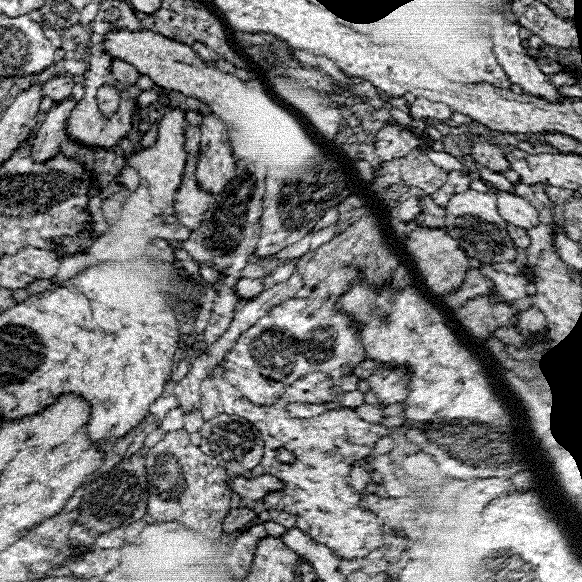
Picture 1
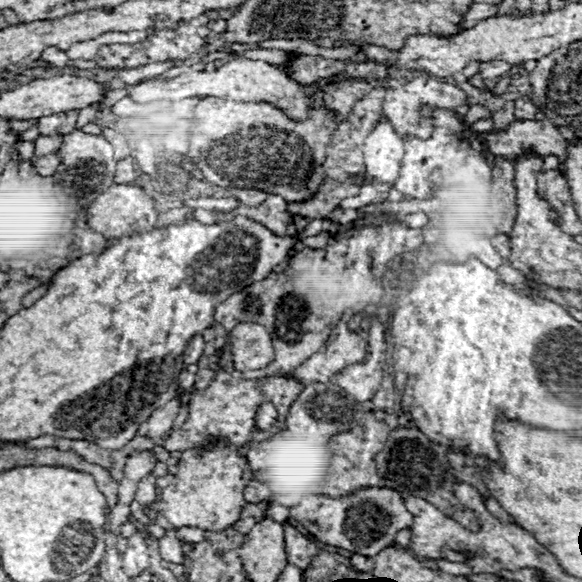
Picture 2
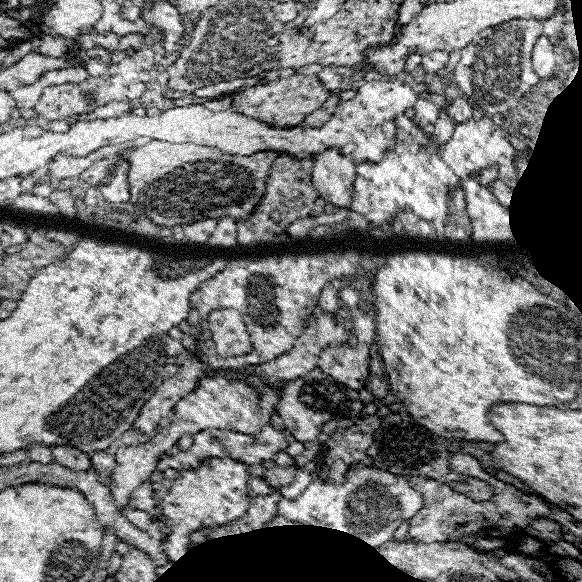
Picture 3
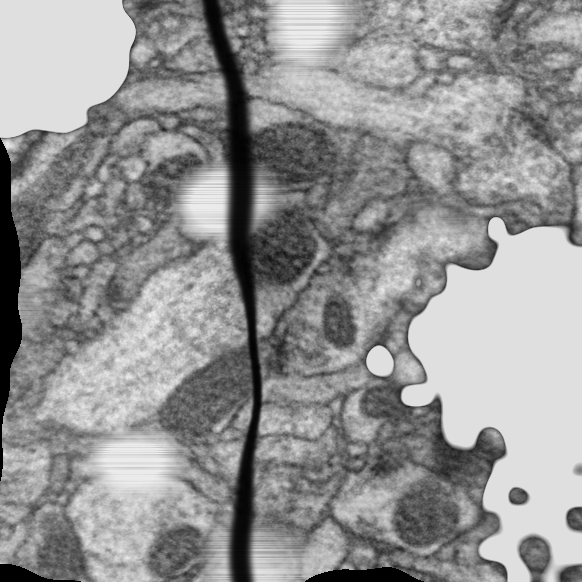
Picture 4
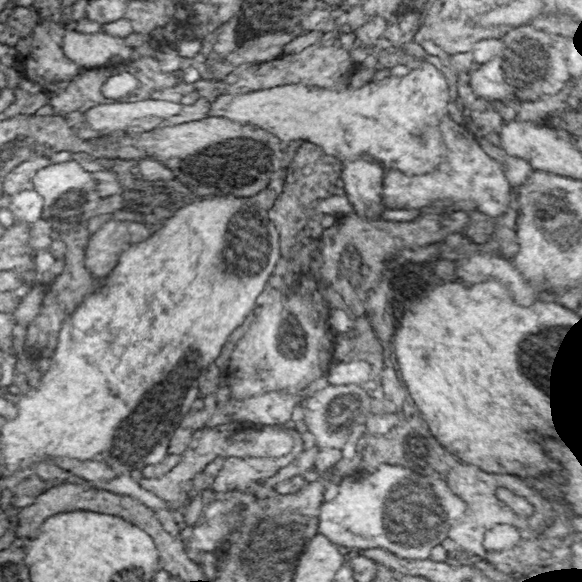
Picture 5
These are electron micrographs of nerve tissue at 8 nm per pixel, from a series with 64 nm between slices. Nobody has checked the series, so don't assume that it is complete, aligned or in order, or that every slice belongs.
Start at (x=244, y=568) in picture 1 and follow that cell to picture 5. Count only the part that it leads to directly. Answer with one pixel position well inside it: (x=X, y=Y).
(x=365, y=570)

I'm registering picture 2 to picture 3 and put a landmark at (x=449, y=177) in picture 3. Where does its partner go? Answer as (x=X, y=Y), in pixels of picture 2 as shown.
(x=500, y=169)

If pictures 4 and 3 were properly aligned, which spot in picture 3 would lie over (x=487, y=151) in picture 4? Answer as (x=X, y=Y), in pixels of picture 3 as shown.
(x=385, y=165)

